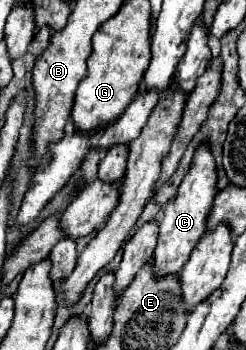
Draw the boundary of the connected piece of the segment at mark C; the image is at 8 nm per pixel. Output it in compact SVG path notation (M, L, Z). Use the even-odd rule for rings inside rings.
M201 144L193 156L193 164L179 186L179 192L171 204L165 206L163 218L159 224L159 242L153 256L155 274L173 274L183 268L197 240L205 234L205 218L209 218L213 200L217 196L217 164L213 160L213 152L209 152L209 144Z

